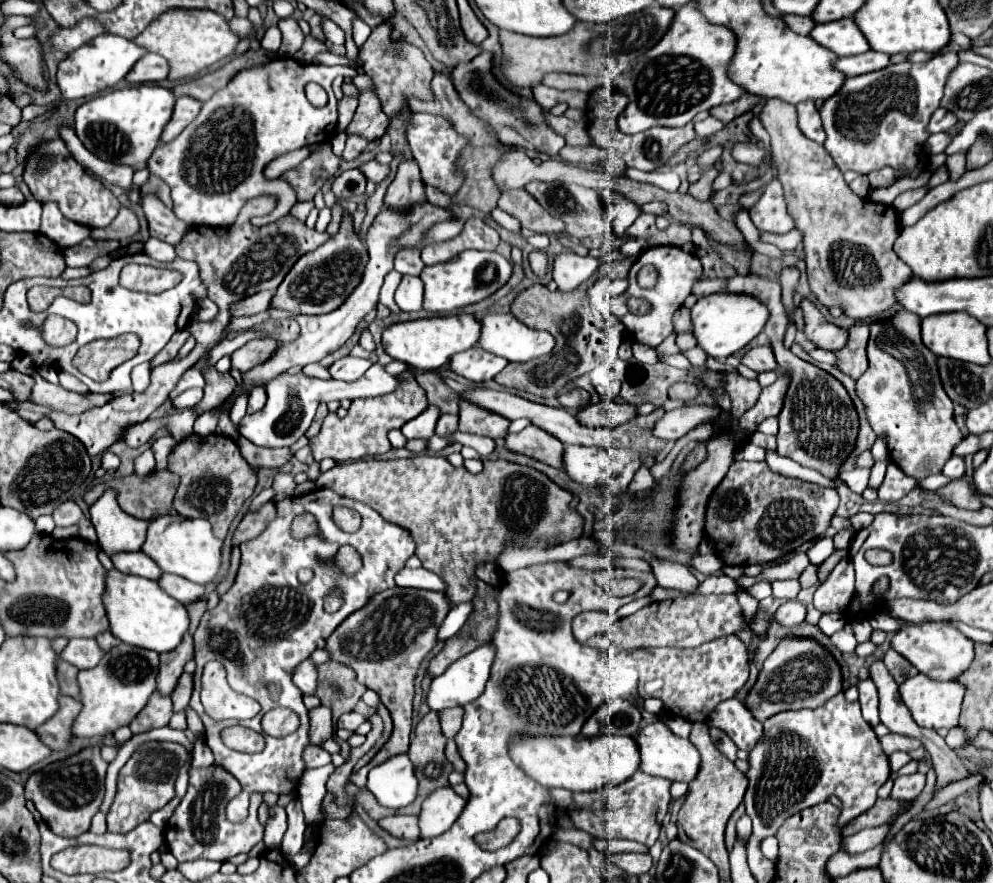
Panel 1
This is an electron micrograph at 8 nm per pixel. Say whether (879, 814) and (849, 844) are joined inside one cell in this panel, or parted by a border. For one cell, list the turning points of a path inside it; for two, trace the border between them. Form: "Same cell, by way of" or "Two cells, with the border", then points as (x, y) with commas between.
Two cells, with the border (842, 837), (852, 836), (861, 830), (876, 828), (886, 824), (899, 811), (899, 808), (904, 806), (904, 803)

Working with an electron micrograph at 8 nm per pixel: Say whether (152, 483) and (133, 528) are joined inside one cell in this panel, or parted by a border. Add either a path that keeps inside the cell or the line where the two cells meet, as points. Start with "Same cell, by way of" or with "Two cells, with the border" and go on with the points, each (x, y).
Two cells, with the border (90, 507), (101, 497), (105, 490), (114, 488), (118, 491), (119, 506), (127, 514), (130, 514), (130, 517), (150, 521)

